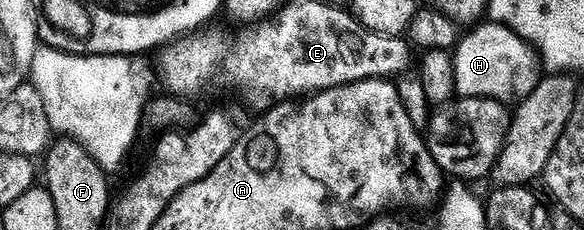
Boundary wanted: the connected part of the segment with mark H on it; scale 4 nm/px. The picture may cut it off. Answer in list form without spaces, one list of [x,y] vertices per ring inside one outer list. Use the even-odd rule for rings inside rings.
[[[487,21],[478,24],[470,31],[472,32],[469,35],[465,36],[464,34],[460,38],[453,53],[456,94],[462,98],[495,99],[504,103],[511,103],[513,99],[522,101],[530,96],[541,80],[537,55],[533,51],[532,46],[525,39],[519,38],[509,27],[503,26],[501,23]]]

